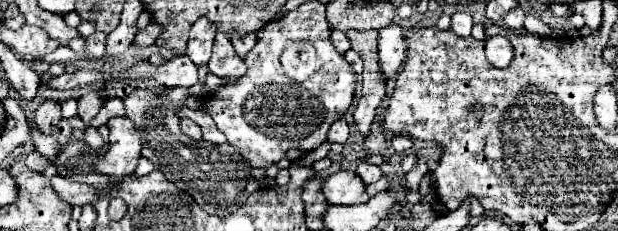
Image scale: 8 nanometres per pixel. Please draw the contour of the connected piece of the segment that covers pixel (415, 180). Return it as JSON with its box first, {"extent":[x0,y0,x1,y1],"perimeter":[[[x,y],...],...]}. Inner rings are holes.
{"extent":[404,163,428,191],"perimeter":[[[418,163],[412,171],[408,171],[406,175],[404,175],[404,187],[406,187],[406,191],[418,191],[418,187],[420,187],[420,181],[422,181],[422,177],[428,173],[428,165],[426,163]]]}

